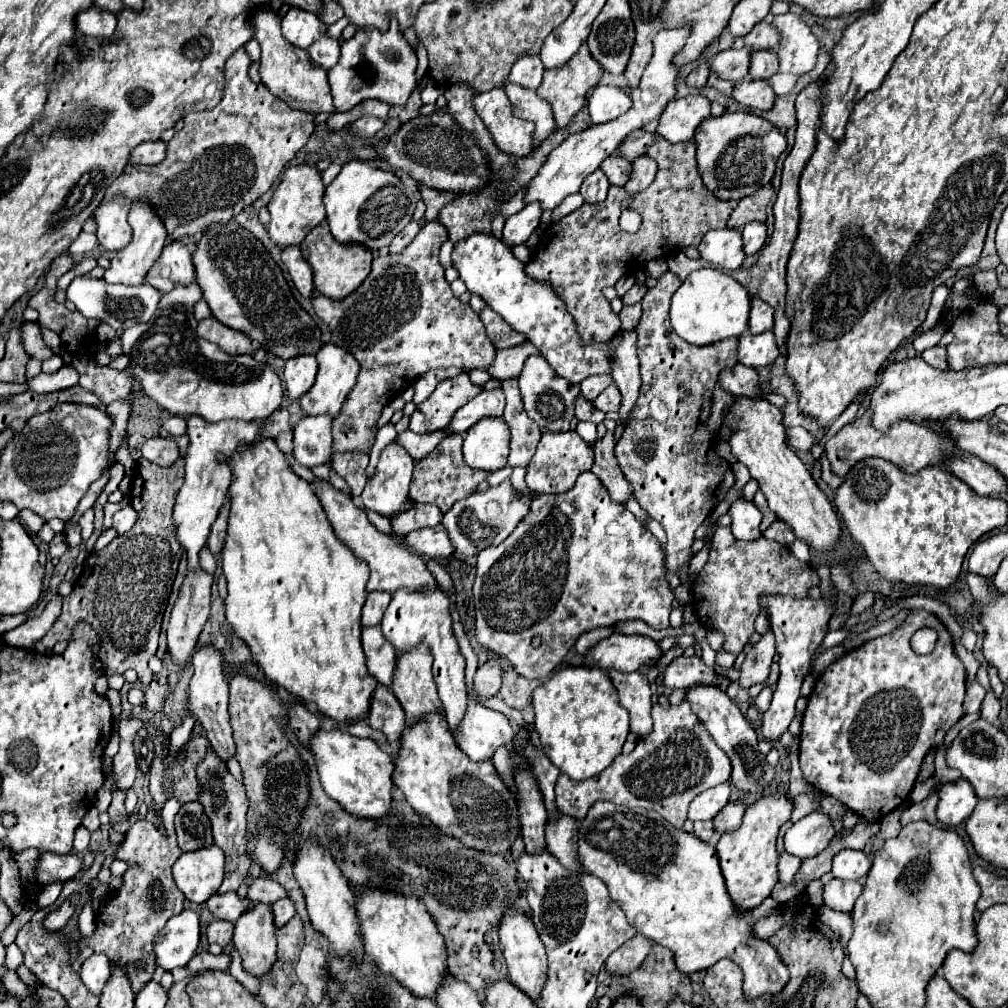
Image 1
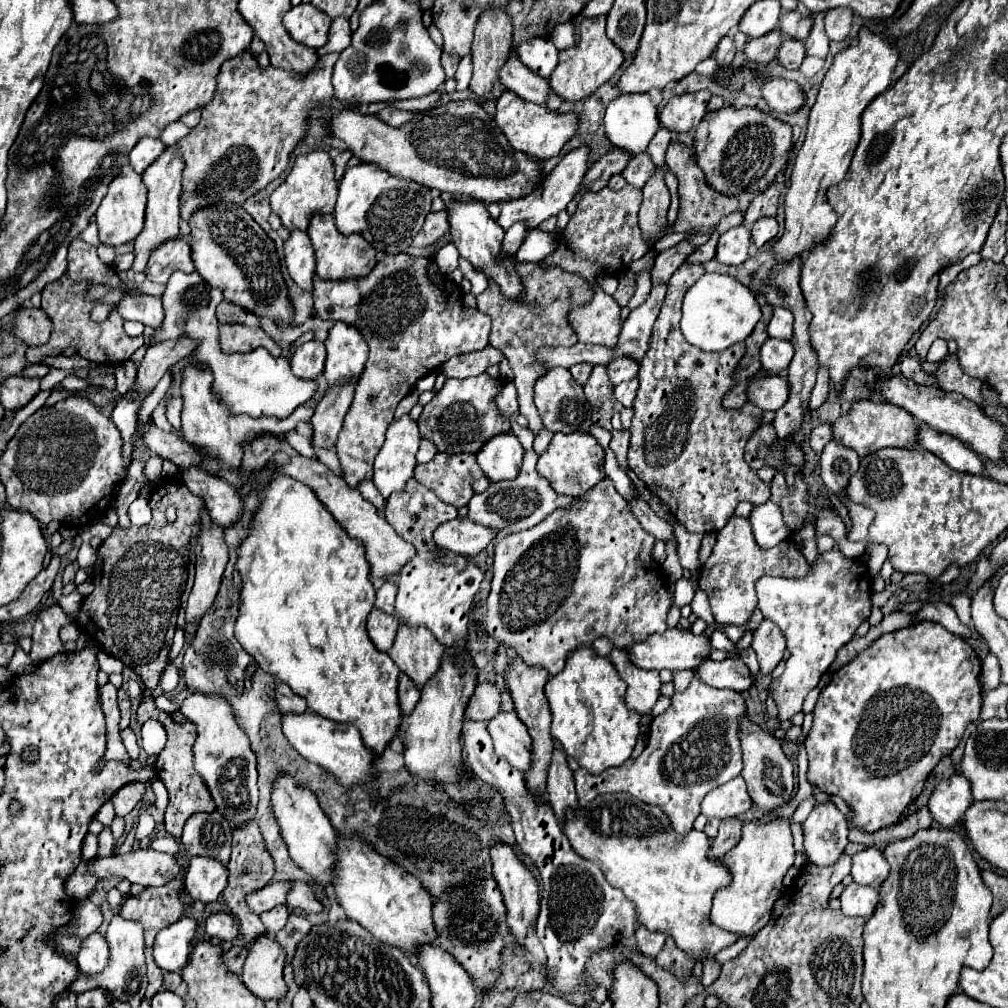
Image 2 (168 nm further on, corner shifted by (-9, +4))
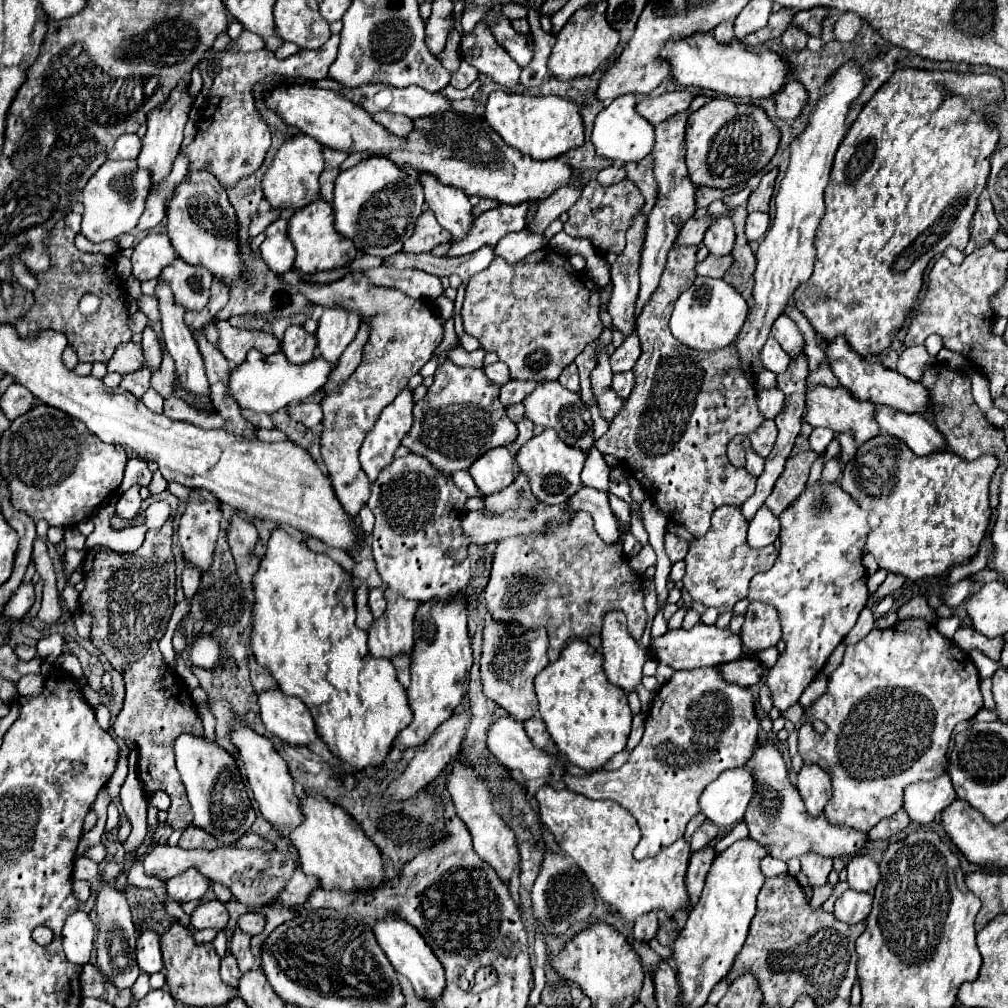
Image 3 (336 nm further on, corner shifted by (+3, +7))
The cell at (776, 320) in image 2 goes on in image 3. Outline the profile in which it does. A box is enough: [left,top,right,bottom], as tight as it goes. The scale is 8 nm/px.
[771,316,805,358]

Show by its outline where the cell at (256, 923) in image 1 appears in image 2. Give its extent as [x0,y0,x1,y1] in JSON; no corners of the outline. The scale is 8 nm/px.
[243,933,287,999]

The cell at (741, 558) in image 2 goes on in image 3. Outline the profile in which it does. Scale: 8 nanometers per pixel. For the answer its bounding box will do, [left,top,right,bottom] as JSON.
[683,506,777,614]

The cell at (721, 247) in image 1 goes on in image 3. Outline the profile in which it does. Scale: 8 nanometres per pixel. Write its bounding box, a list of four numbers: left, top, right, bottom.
[705,216,735,256]

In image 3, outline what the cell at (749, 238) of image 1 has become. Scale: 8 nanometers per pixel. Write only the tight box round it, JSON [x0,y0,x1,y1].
[745,212,769,240]

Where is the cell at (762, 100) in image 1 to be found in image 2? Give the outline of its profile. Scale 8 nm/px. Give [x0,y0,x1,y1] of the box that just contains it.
[761,77,805,113]

